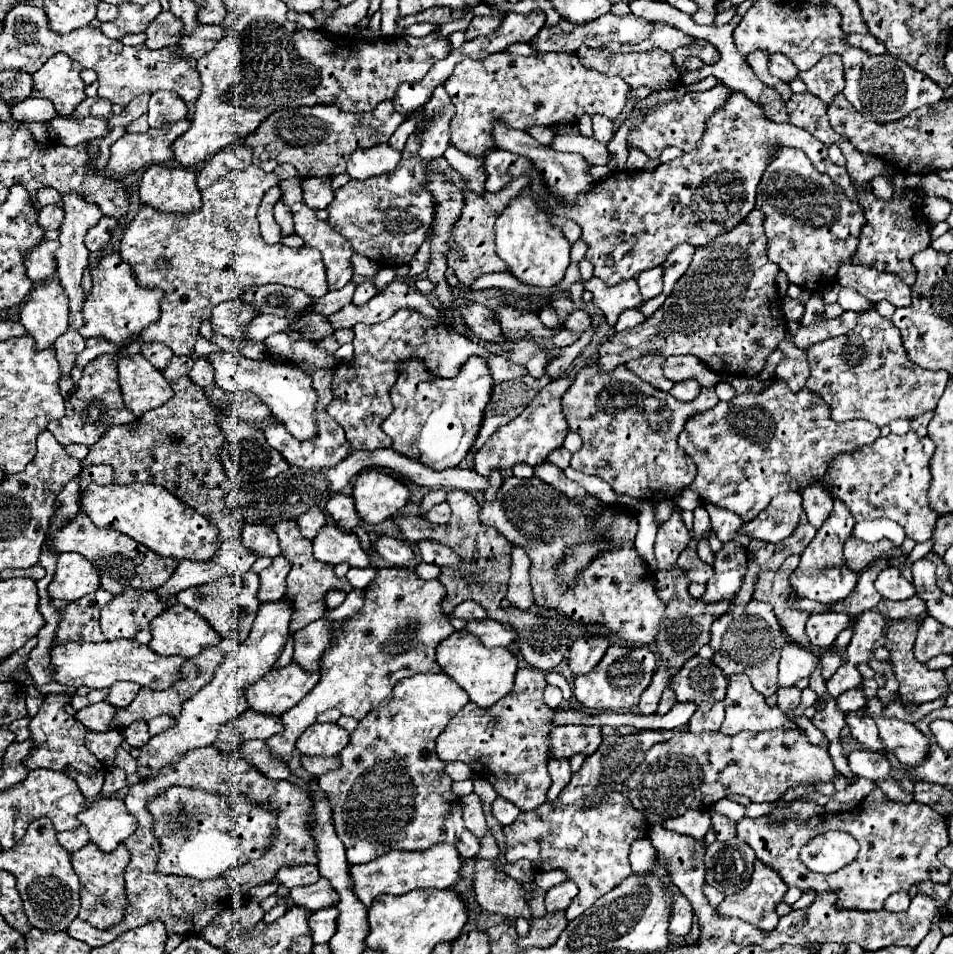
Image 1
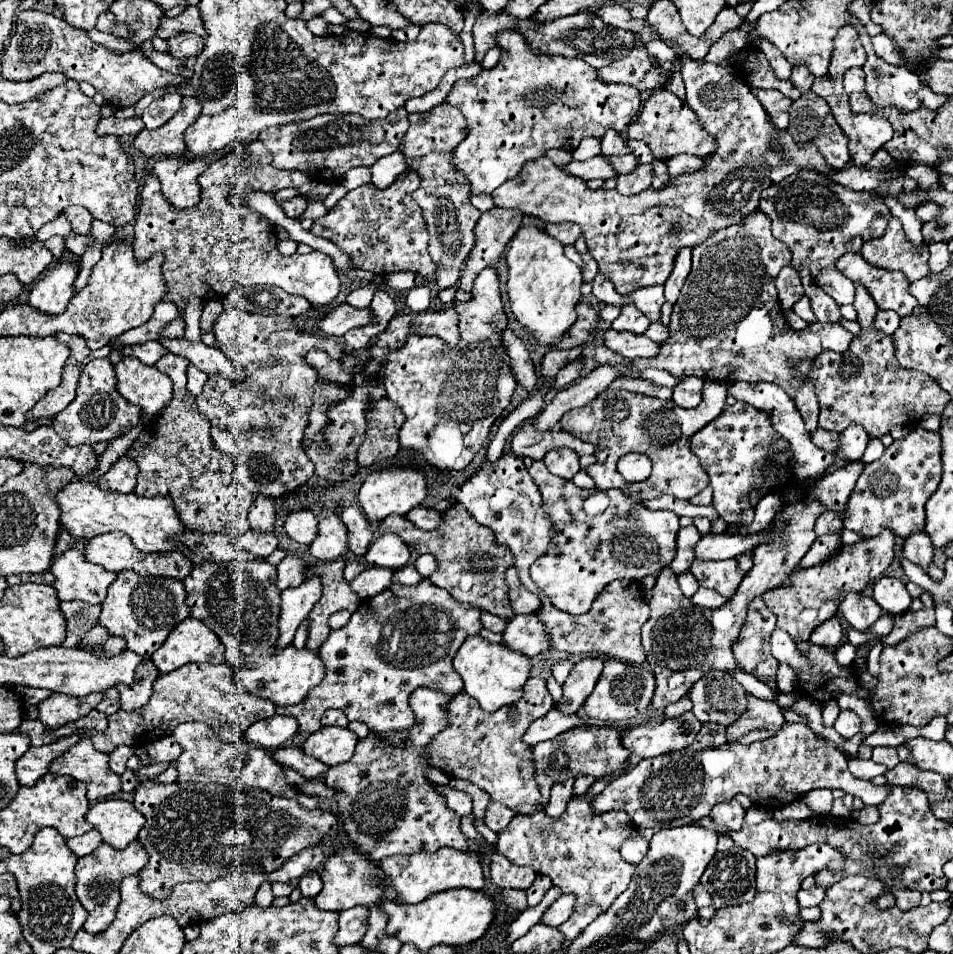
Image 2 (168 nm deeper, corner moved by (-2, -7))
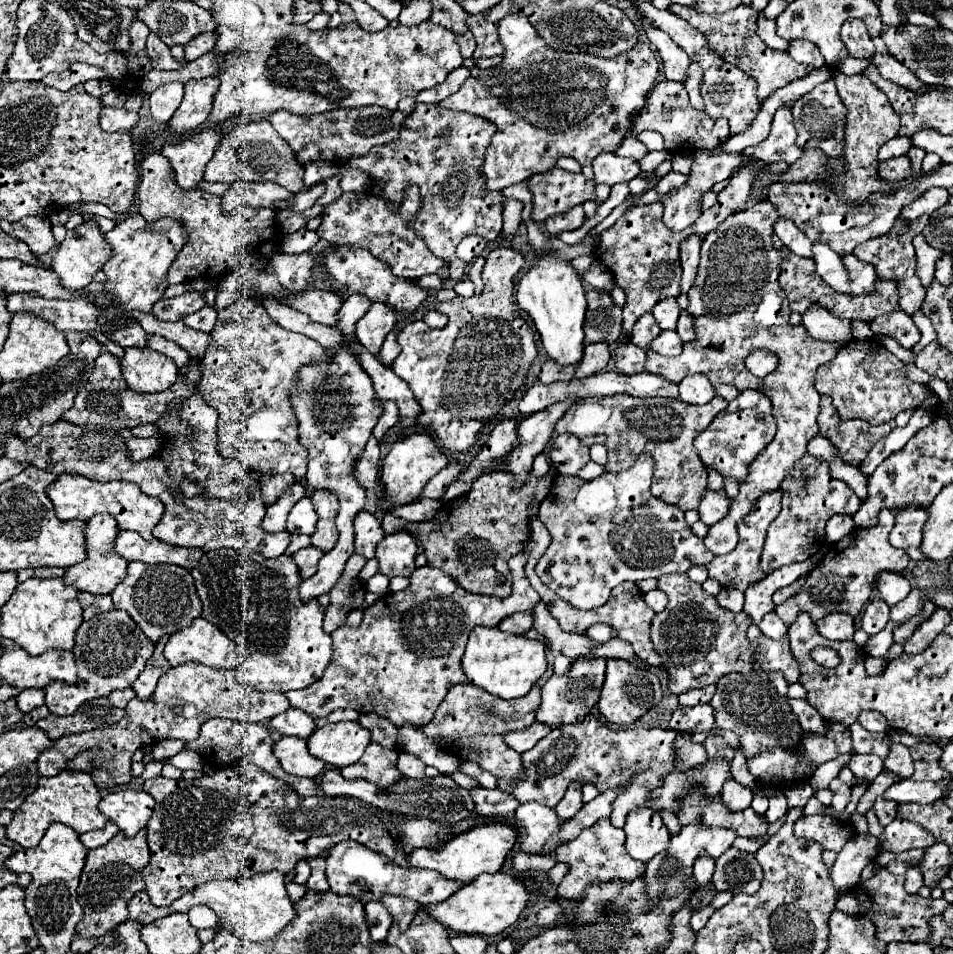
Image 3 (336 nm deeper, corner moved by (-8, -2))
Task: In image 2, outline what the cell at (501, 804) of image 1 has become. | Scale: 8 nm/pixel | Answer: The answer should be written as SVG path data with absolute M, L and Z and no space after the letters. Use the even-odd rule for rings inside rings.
M493 801L493 803L489 803L483 821L485 821L485 825L487 825L491 831L499 833L501 829L505 829L505 827L509 825L509 821L513 819L513 815L515 815L515 813L513 813L511 809L507 809L505 805L499 805L499 803Z

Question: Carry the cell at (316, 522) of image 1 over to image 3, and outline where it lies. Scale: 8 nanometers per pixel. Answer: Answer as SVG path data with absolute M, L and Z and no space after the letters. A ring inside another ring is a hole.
M303 498L299 500L293 510L289 512L289 520L287 520L287 532L291 534L313 534L317 526L317 512L313 508L311 498Z

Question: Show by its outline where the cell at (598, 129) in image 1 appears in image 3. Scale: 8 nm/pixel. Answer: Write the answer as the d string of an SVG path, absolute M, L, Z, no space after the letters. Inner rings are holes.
M629 134L625 140L621 140L621 146L617 146L615 154L617 156L627 156L627 158L633 158L633 160L641 160L647 154L647 148L633 134Z

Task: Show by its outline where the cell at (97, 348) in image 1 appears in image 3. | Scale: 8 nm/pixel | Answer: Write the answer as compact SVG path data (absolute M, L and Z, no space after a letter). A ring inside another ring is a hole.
M187 292L177 298L159 300L153 308L153 314L163 322L183 320L187 314L193 314L205 306L205 298L199 292Z

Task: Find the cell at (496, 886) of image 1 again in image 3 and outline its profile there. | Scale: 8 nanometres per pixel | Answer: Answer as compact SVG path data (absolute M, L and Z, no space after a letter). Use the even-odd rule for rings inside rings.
M453 772L451 774L451 778L461 786L461 788L465 788L465 790L471 790L471 788L481 788L481 784L475 780L475 778L471 778L471 776L467 776L467 774L463 774L463 772Z

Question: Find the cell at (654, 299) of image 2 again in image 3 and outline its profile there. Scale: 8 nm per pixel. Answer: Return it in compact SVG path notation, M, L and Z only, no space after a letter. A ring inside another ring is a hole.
M659 300L653 308L653 316L661 330L675 330L677 318L679 318L677 302L675 300Z

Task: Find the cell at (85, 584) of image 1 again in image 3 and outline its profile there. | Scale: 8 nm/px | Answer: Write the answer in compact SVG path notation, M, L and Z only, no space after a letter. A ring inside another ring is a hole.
M97 514L93 516L87 526L85 526L85 550L87 550L87 558L81 564L69 566L65 570L65 584L77 588L79 592L91 592L91 594L111 594L113 588L125 578L127 574L127 560L123 560L121 556L117 556L113 552L113 542L117 536L119 528L117 522L113 520L113 516L109 514Z

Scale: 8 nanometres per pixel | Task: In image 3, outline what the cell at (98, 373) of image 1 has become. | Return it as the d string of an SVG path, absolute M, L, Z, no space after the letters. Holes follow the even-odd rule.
M103 352L97 360L95 360L95 368L93 374L87 382L87 386L75 396L73 406L63 414L63 418L75 426L103 426L109 430L123 430L123 428L135 428L139 424L151 422L161 426L161 434L189 434L189 428L177 418L181 402L185 398L189 398L195 390L193 386L187 386L181 378L183 370L179 370L179 378L177 382L165 390L165 392L157 392L157 394L137 394L133 392L127 384L125 378L121 374L121 366L119 366L119 358ZM177 402L177 408L173 410L171 404Z

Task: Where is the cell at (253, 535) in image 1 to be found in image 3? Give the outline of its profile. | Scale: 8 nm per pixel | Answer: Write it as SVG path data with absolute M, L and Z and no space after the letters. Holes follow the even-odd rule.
M279 474L279 476L263 476L259 480L261 484L261 498L265 502L265 506L271 506L273 500L281 498L281 494L285 492L285 488L289 488L289 484L293 484L295 478L289 474Z

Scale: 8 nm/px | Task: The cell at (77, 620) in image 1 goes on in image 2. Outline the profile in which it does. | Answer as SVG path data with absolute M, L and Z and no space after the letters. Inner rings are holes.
M95 625L81 641L79 641L79 645L81 647L85 647L85 645L95 645L95 643L103 643L105 639L109 637L109 633L107 633L107 629L103 629L101 625Z

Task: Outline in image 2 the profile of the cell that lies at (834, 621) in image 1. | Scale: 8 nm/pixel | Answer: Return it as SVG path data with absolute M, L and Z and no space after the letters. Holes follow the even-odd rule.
M835 617L831 621L825 621L823 625L819 625L809 637L811 643L823 645L823 647L837 647L841 643L841 639L843 639L843 627L841 627L839 619L835 619Z

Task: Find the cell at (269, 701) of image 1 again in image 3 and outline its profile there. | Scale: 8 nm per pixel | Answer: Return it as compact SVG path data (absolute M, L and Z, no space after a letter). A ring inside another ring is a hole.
M211 550L211 552L205 552L205 554L201 556L199 564L191 570L191 576L195 578L197 596L199 596L201 602L203 602L203 618L209 620L211 624L215 624L221 632L225 632L225 634L235 642L237 650L239 650L241 656L243 656L241 666L235 668L235 676L237 676L239 682L249 684L249 686L257 688L259 692L289 692L289 690L307 688L307 686L311 686L313 682L317 682L317 680L323 676L323 672L325 672L325 668L329 666L329 660L331 660L331 656L333 656L333 650L331 650L331 636L325 634L323 628L321 628L321 624L323 624L323 610L319 608L317 600L311 600L311 602L307 602L307 604L299 600L299 582L301 582L301 578L299 578L299 570L297 570L295 562L293 562L289 556L283 554L283 556L271 560L271 558L265 558L265 556L261 556L261 554L257 554L257 552L249 552L249 550Z

